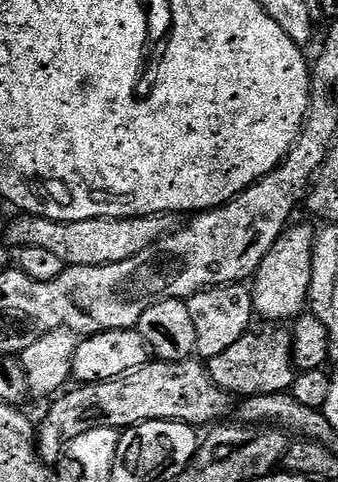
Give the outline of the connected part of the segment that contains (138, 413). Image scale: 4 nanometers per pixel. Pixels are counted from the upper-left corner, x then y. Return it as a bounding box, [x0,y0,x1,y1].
[36,357,231,464]

